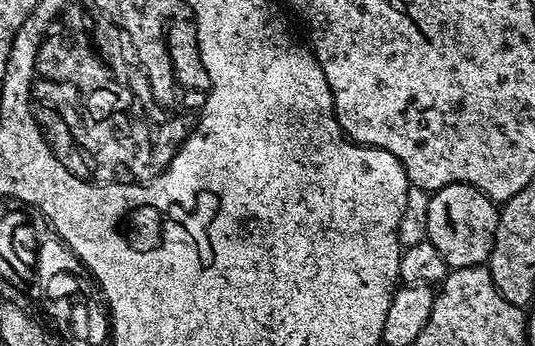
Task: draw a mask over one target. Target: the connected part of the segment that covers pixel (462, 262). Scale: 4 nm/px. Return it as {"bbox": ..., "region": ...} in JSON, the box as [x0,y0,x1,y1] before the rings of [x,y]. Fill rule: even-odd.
{"bbox":[427,185,500,270],"region":[[[446,185],[431,193],[427,240],[441,251],[448,270],[464,269],[491,260],[500,206],[472,185]]]}

